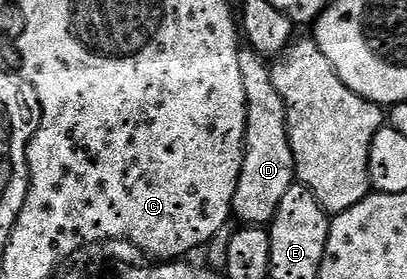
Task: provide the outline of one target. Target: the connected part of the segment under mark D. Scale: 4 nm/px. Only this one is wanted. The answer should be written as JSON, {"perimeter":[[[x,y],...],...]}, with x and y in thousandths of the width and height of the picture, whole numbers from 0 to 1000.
{"perimeter":[[[614,176],[590,179],[592,290],[602,301],[602,348],[607,351],[607,484],[597,495],[597,588],[592,591],[592,634],[582,649],[582,692],[572,692],[568,724],[570,774],[590,803],[609,814],[656,814],[668,778],[681,763],[681,742],[710,692],[710,677],[727,667],[725,581],[720,577],[720,534],[710,520],[710,477],[705,473],[705,394],[700,362],[690,362],[690,333],[671,305],[666,244],[658,215]]]}

